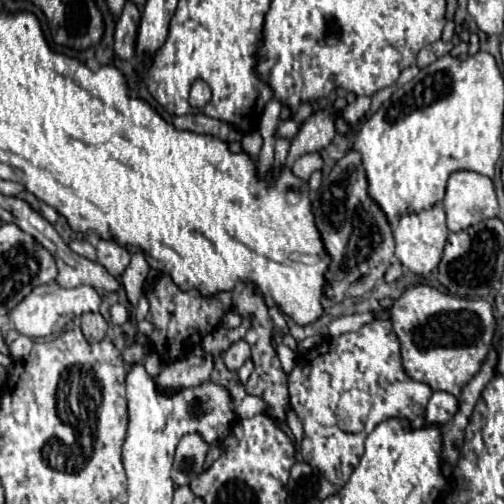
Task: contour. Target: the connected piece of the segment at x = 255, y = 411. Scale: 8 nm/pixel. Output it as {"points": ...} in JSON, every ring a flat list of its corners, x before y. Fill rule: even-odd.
{"points":[[247,395,247,397,237,405,235,411,237,411,237,415,239,415,241,419,253,417,253,415,259,415,259,413,265,411,265,403,263,403,263,399,257,397,257,395]]}

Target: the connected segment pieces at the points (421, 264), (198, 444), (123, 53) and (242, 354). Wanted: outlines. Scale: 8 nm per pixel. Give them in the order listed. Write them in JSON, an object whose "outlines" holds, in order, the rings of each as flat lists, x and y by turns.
{"outlines":[[[437,205,429,211,421,211,417,215,401,217,399,223,393,229,393,235,395,235,395,243,397,243,395,255,403,263,403,267,407,267,415,275,427,277,441,263,441,255,443,255,445,241,447,241,447,235,449,235,443,205]],[[197,433,185,435,179,441,175,451,173,471,171,471,175,485,189,485,203,471,207,449,209,445]],[[127,1,115,27,115,53,121,59,131,59,135,55,135,35,139,19,141,19,141,9,133,1]],[[241,339,241,341,237,341,237,343,233,343,227,351,223,351,223,361,225,361,225,365,227,365,227,369,231,369,231,371,237,371,247,359,249,359,249,345]]]}

